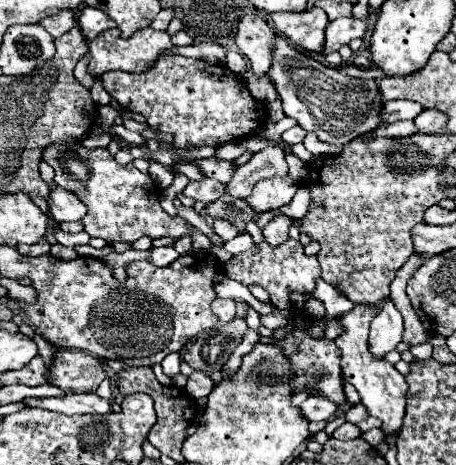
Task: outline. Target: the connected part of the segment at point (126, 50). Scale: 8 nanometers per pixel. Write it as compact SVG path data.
M112 28L112 30L102 32L94 40L90 40L88 48L92 54L92 60L88 64L88 70L92 76L100 76L108 70L122 70L122 72L136 72L138 74L138 72L146 72L146 68L150 68L150 64L158 58L158 54L162 50L172 48L172 42L170 42L168 32L160 32L154 28L142 28L136 34L132 34L130 38L122 38L120 30Z

